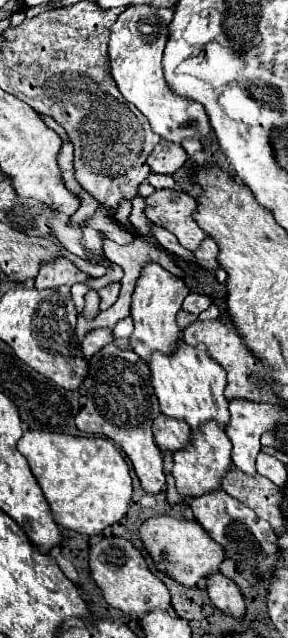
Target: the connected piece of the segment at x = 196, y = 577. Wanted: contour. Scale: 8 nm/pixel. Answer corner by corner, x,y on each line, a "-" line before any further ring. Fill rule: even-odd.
156,514
140,526
140,538
152,554
156,568
184,586
196,586
204,576
218,572
218,566
224,560
224,550
206,536
206,532
196,520

